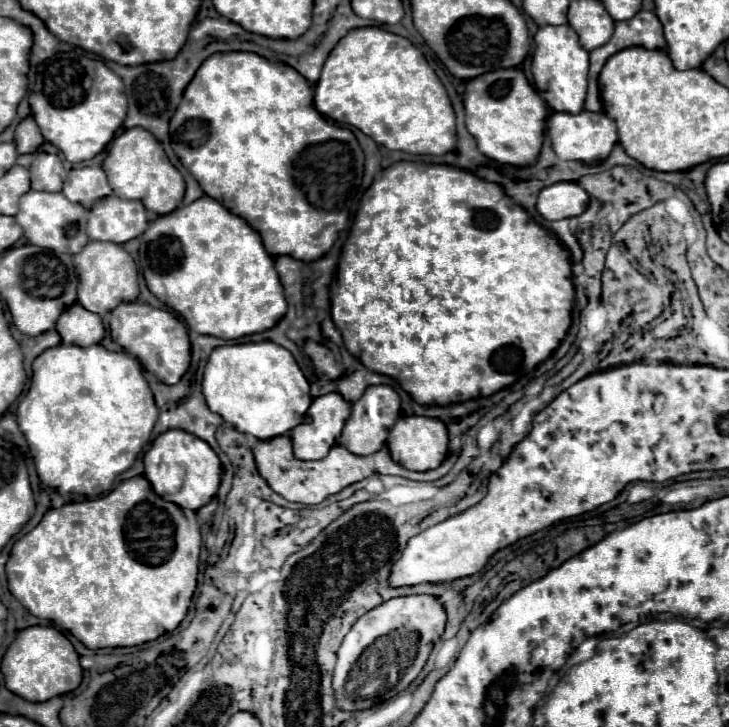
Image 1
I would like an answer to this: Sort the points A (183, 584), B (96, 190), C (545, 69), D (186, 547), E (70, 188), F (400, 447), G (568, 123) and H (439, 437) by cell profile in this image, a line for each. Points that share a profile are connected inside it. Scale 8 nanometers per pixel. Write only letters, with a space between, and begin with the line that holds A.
A D
B E
C
F H
G

